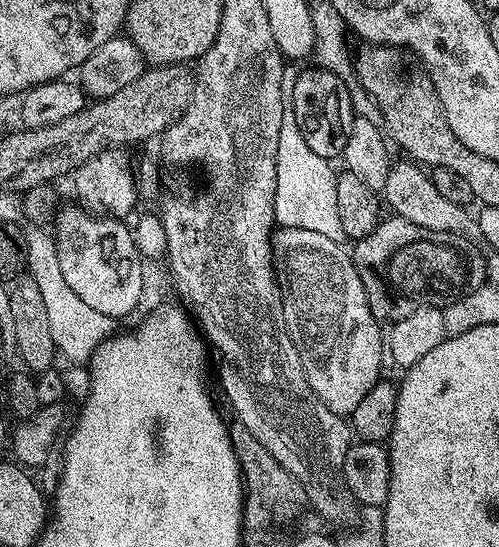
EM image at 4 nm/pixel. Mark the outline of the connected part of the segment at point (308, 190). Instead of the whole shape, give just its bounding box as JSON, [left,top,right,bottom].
[273,68,346,240]

